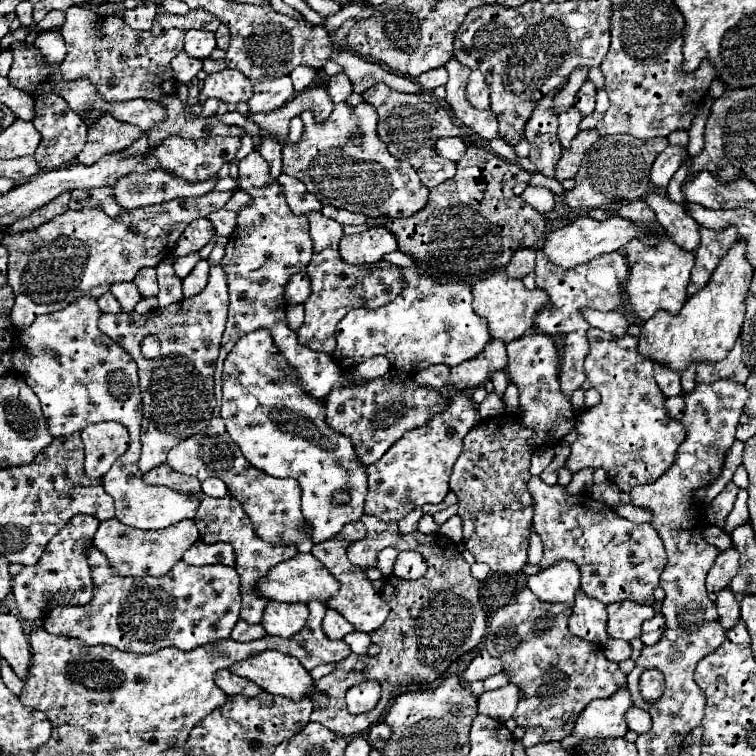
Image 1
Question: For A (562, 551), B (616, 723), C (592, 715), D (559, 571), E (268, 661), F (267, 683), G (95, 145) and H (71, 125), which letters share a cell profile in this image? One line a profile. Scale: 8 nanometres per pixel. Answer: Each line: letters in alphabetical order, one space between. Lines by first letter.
A
B C
D
E F
G
H

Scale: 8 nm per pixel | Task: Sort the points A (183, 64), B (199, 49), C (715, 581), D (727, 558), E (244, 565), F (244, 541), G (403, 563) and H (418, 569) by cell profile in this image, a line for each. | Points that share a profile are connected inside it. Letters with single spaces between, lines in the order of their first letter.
A
B
C D
E F
G H

